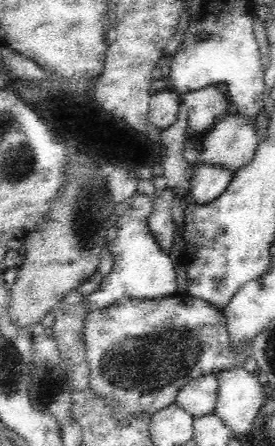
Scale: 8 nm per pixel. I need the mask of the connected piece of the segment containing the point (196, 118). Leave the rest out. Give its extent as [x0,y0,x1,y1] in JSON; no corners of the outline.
[180,85,229,132]

